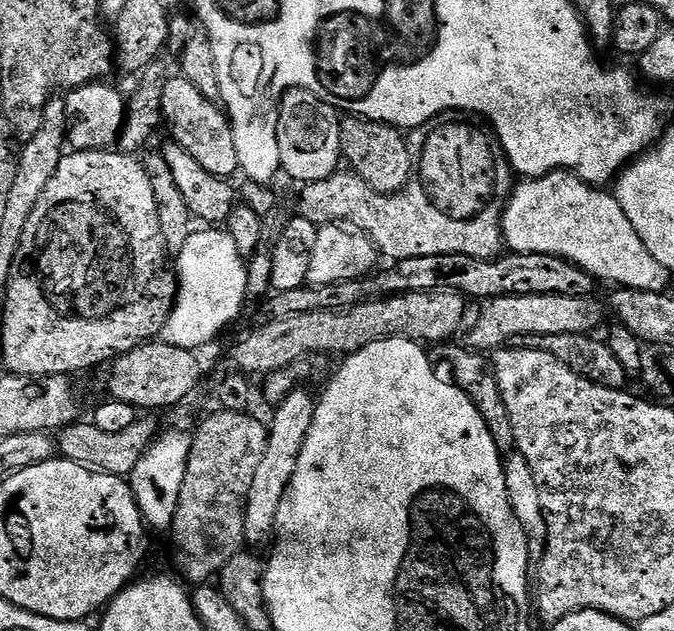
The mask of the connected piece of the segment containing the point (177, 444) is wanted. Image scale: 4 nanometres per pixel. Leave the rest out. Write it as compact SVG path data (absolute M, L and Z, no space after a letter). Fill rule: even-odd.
M161 431L138 462L138 466L134 466L130 477L132 497L136 500L136 507L140 509L142 520L149 529L171 529L178 494L184 481L185 462L191 448L192 436L189 433Z

